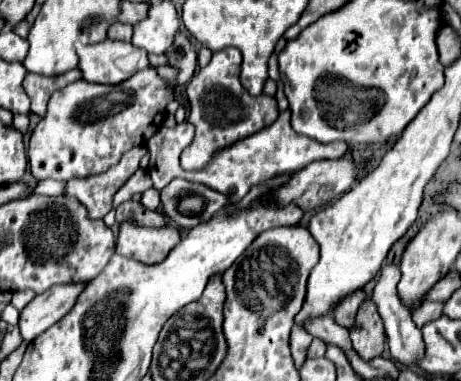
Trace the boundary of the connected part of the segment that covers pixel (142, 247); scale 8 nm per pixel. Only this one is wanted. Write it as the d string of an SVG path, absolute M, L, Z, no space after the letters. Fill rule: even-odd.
M134 218L120 224L116 240L116 252L140 260L144 264L156 264L168 256L168 252L180 242L180 232L174 226L150 228L140 226Z

